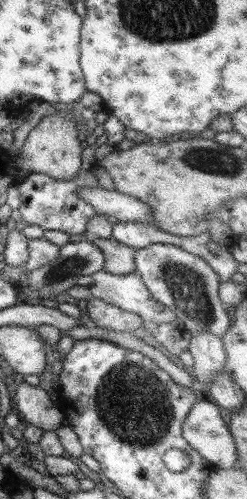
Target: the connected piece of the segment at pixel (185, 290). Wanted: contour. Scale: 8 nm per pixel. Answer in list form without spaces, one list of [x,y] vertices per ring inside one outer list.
[[[167,243],[139,249],[134,258],[136,272],[147,290],[157,301],[173,311],[191,334],[211,332],[221,337],[229,329],[229,315],[218,296],[221,282],[203,258]]]

